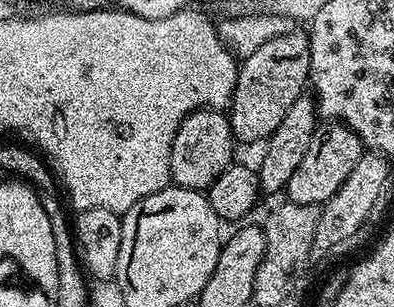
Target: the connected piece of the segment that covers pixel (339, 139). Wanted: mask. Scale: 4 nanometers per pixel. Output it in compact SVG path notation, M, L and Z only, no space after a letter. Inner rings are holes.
M336 121L326 122L318 126L315 137L311 137L311 146L303 161L299 161L299 169L291 173L291 181L287 188L288 202L299 205L320 205L327 202L347 181L351 169L359 165L361 156L366 154L367 148L361 138L344 123Z

